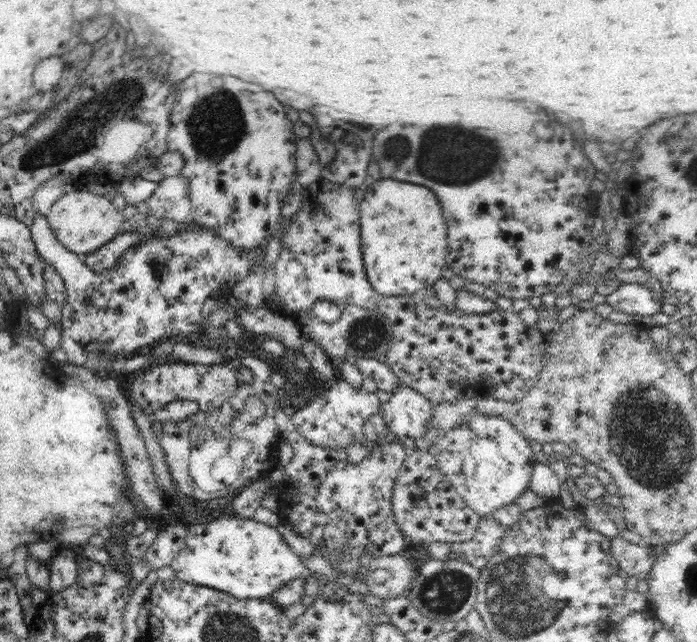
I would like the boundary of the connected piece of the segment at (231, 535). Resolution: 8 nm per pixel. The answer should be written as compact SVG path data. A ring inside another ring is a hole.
M238 516L222 517L207 523L189 525L186 540L179 545L178 554L168 564L167 573L182 582L221 590L240 600L268 599L270 593L293 578L302 577L311 582L318 576L314 565L298 556L274 526L256 522L250 517Z

